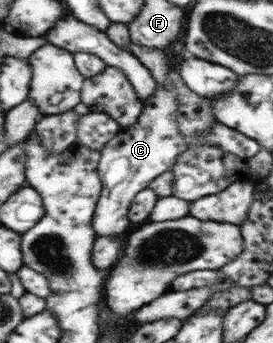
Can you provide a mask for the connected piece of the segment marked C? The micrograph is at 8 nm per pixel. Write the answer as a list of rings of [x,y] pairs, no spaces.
[[[158,84],[150,102],[144,103],[144,110],[136,125],[122,129],[101,150],[98,172],[103,187],[92,217],[97,237],[115,236],[116,233],[126,235],[131,223],[127,217],[130,200],[137,192],[146,189],[152,180],[170,171],[178,155],[188,148],[176,125],[176,95],[173,84]]]

